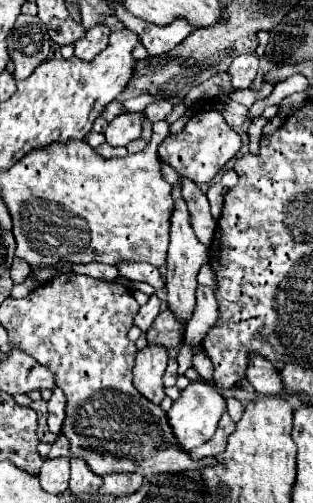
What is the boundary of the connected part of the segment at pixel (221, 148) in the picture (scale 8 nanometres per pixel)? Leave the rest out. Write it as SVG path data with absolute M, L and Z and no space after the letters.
M202 112L194 116L180 134L170 134L158 146L158 156L162 162L170 164L180 176L196 184L202 184L210 182L226 166L226 162L236 156L240 146L242 146L240 136L232 128L228 128L220 112Z

